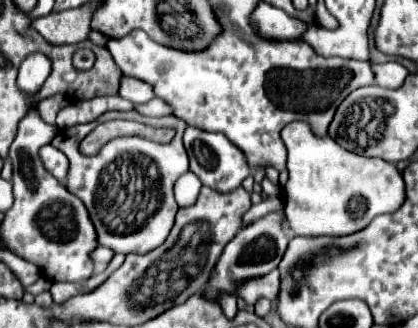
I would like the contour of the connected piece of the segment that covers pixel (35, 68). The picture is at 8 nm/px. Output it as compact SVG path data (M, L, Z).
M33 53L23 61L23 67L19 69L17 85L27 93L35 93L45 83L49 73L51 73L51 59L45 57L43 53Z

